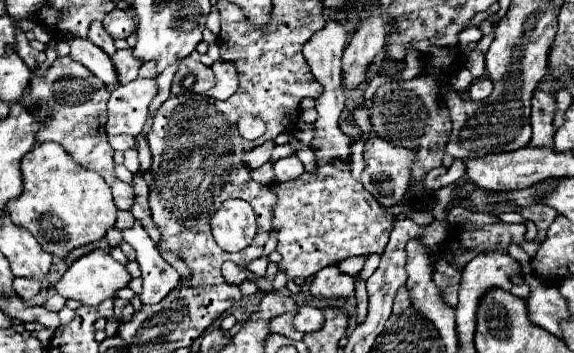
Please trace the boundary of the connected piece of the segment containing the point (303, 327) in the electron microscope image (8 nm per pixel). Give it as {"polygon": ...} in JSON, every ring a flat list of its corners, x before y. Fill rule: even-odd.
{"polygon":[[303,305,299,307,295,319,293,319,293,327,301,333,309,333,309,331,317,331,321,329,321,323,323,323,323,313,315,307,309,307,309,305]]}

